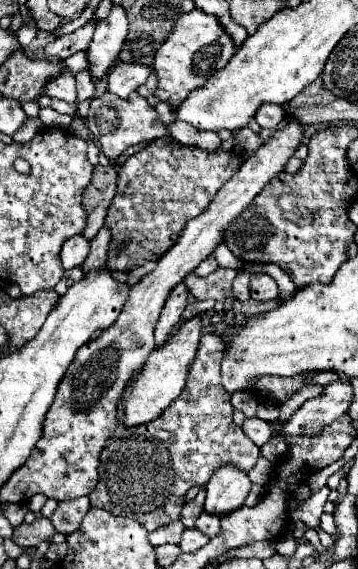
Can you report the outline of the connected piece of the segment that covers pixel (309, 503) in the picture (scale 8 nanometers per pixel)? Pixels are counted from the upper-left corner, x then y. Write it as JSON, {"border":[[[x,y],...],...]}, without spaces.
{"border":[[[325,485],[319,493],[311,495],[307,501],[303,501],[303,505],[301,505],[297,511],[291,511],[293,521],[301,519],[307,527],[319,531],[319,523],[321,523],[323,505],[325,505],[325,501],[327,501],[327,495],[329,495],[329,487]]]}

